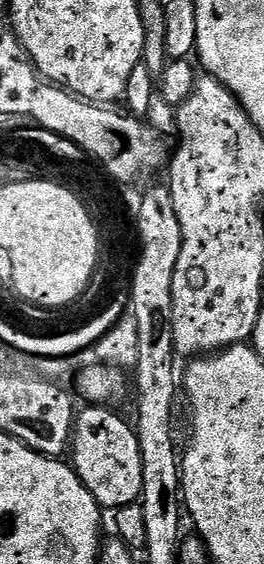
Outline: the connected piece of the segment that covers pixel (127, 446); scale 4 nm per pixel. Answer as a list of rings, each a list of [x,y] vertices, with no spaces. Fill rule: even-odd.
[[[87,406],[78,413],[77,423],[73,429],[73,453],[75,452],[75,460],[73,459],[73,467],[75,472],[81,478],[81,482],[89,490],[89,494],[93,494],[93,498],[99,503],[100,509],[103,510],[114,510],[121,506],[129,506],[130,504],[136,503],[143,495],[143,478],[141,476],[141,446],[139,440],[135,436],[135,429],[130,423],[126,424],[121,417],[118,416],[118,411],[112,410],[107,406]]]

